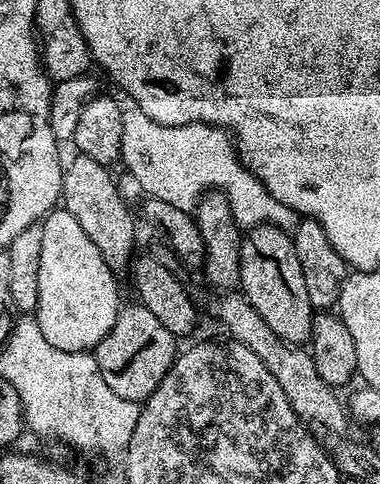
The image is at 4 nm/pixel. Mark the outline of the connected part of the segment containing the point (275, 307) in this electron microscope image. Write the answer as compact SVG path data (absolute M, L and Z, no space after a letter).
M253 225L242 234L239 243L238 288L274 335L291 346L311 340L313 308L305 291L304 276L294 251L292 234L277 225Z

